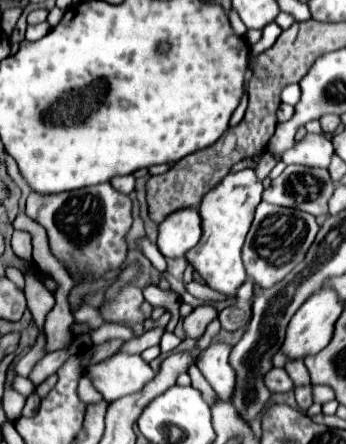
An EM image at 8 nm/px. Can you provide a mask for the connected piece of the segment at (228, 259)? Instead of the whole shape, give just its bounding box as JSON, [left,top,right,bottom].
[186,169,262,297]

